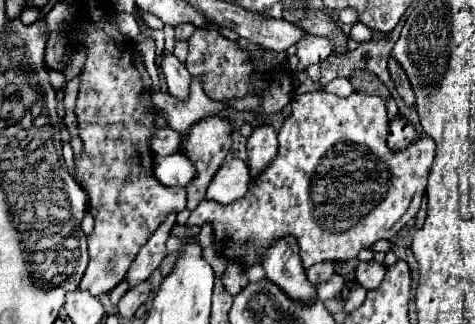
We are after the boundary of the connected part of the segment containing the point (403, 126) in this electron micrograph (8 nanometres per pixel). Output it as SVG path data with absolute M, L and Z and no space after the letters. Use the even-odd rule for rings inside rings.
M395 116L395 120L389 124L389 136L387 136L387 144L391 152L399 152L405 150L413 140L415 140L415 128L413 124L409 124L403 116Z

